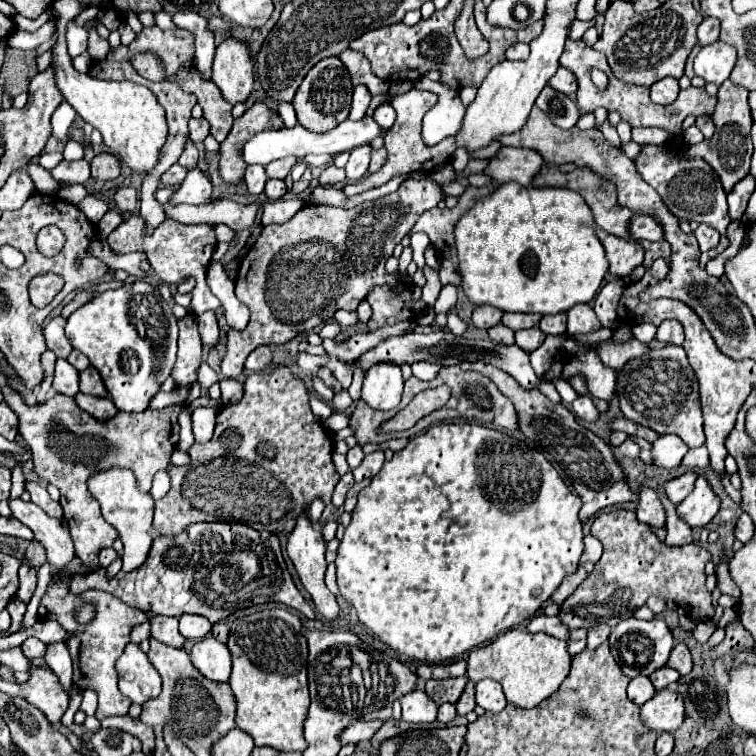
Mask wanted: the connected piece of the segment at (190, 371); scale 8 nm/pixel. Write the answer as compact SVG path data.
M187 313L183 319L179 319L179 349L177 349L175 367L171 371L171 379L175 381L173 391L181 387L189 387L197 381L197 369L203 361L197 323L199 321L193 313Z

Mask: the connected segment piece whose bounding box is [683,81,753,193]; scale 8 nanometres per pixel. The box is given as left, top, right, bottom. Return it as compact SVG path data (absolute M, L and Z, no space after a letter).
M725 81L719 87L717 105L713 111L713 123L715 123L713 139L703 141L699 145L685 147L683 157L685 159L701 157L703 161L707 161L713 167L713 171L719 175L719 179L725 187L725 193L729 193L731 187L749 173L749 163L751 163L751 155L753 155L753 143L751 143L753 119L751 119L751 109L747 103L747 91L743 87L735 87L731 81Z

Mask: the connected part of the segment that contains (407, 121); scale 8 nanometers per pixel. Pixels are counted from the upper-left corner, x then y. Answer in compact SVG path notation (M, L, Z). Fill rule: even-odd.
M411 89L409 93L405 95L399 95L391 101L393 109L397 111L397 119L395 119L395 125L391 127L391 135L387 135L385 139L385 149L389 151L389 159L387 163L377 171L377 173L371 173L369 177L365 177L363 181L357 181L357 183L347 183L341 187L341 191L345 195L357 195L361 191L367 191L367 189L373 189L373 187L381 187L383 183L387 183L389 179L393 179L395 175L403 175L403 173L411 173L411 171L423 171L423 173L429 173L429 169L433 169L437 163L447 163L451 161L451 155L455 151L455 141L451 137L439 141L437 145L429 147L423 143L421 139L421 123L423 123L423 115L439 101L439 97L431 91L419 91L419 89Z

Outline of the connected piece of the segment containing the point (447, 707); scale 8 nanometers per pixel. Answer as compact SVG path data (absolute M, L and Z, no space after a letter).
M443 703L441 707L439 707L439 715L437 715L437 721L441 721L441 723L449 723L449 721L453 721L455 719L455 705L453 703Z

